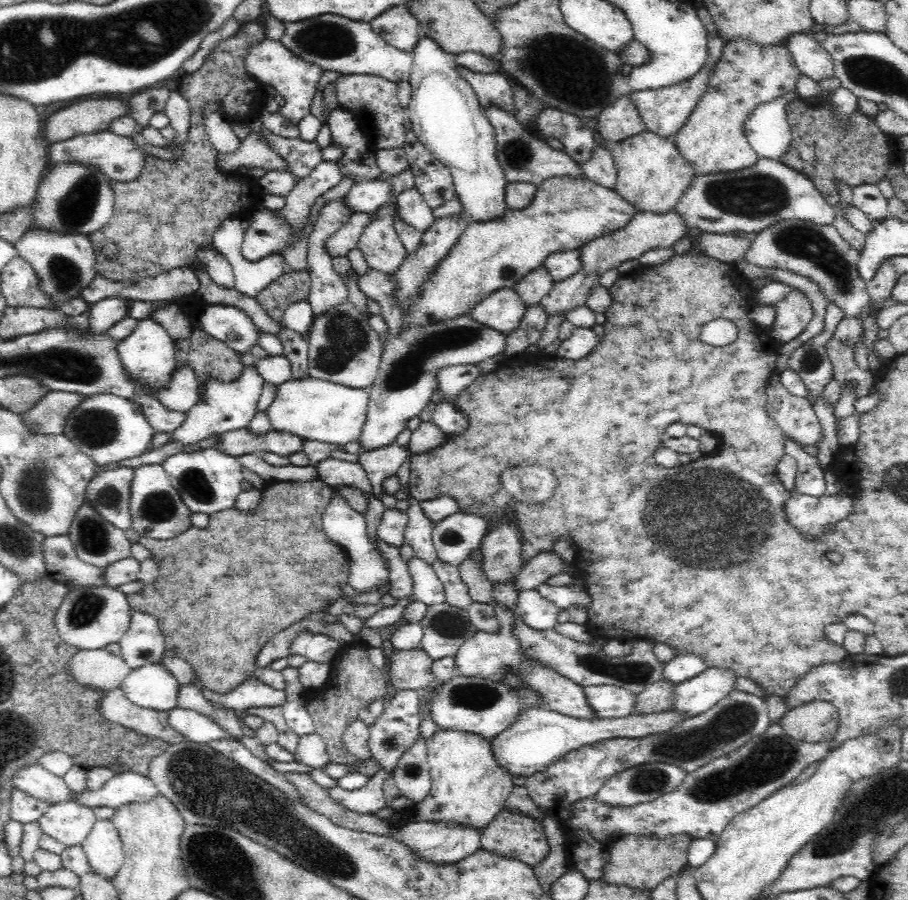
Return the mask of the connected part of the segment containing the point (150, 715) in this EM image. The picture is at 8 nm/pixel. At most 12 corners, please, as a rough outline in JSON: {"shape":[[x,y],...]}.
{"shape":[[121,687],[99,702],[104,718],[169,745],[186,740],[165,711],[136,706]]}

